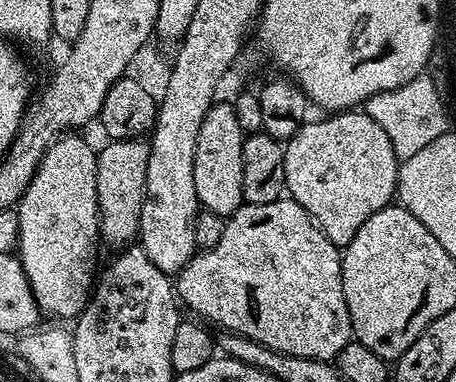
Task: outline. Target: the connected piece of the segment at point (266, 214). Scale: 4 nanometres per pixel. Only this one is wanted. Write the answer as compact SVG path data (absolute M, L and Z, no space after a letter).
M293 199L259 205L243 203L225 218L225 223L220 243L211 249L195 252L194 258L176 275L177 300L185 308L187 305L195 313L191 313L195 318L211 326L219 325L226 333L250 337L256 343L264 343L264 347L284 355L333 362L340 350L352 341L339 246L332 244L318 230L308 211L304 211L304 207Z

